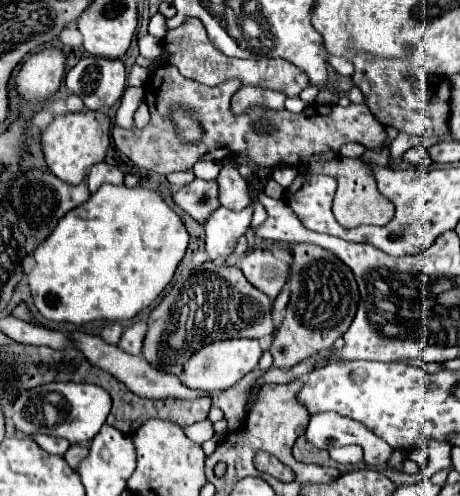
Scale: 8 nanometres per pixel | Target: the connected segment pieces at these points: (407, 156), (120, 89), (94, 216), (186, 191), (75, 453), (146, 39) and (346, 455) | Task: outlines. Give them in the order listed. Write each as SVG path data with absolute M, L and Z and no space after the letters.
M412 147L402 155L402 159L412 163L414 167L420 167L420 169L430 169L430 165L432 165L430 153L426 147Z
M84 57L66 73L66 89L78 95L86 109L112 107L126 89L126 69L118 59Z
M102 185L90 199L68 211L52 231L52 235L34 251L36 265L28 273L30 291L36 309L50 321L88 323L94 319L126 321L146 309L162 289L172 281L176 265L188 247L188 231L160 193L146 187Z
M194 179L192 183L180 187L174 193L174 203L192 215L198 223L206 223L208 217L220 207L218 201L218 183Z
M70 445L70 449L64 453L64 459L68 461L68 465L76 471L78 469L78 463L88 455L88 449L86 447L80 447L80 445Z
M144 35L138 37L138 47L140 47L140 55L148 57L148 59L158 59L162 53L162 43L160 39L152 37L152 35Z
M360 445L332 447L332 449L328 449L328 453L338 463L360 463L364 459L364 451L360 449Z

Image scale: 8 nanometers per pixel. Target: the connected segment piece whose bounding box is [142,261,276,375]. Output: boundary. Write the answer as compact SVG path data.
M204 263L198 271L192 271L172 285L168 295L162 299L162 303L152 311L148 319L148 333L144 339L144 349L142 357L154 365L156 369L170 373L170 375L180 375L182 365L186 357L190 357L196 349L204 347L210 341L218 339L262 339L266 335L274 333L274 321L272 321L272 299L264 297L256 287L248 285L246 277L238 267L226 267L226 265L216 265L216 263Z

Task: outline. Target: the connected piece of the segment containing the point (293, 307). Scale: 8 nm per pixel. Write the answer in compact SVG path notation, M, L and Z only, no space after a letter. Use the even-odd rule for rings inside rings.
M298 243L292 249L292 257L292 297L286 307L286 317L276 329L270 347L270 353L274 357L272 367L280 369L288 369L324 349L332 349L332 343L348 331L358 305L358 287L352 271L330 251L312 243Z

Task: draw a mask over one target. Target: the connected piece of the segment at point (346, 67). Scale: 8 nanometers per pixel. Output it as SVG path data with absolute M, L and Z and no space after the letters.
M330 57L328 61L336 69L336 73L340 73L344 77L350 77L354 73L354 65L348 59L344 59L344 57Z

